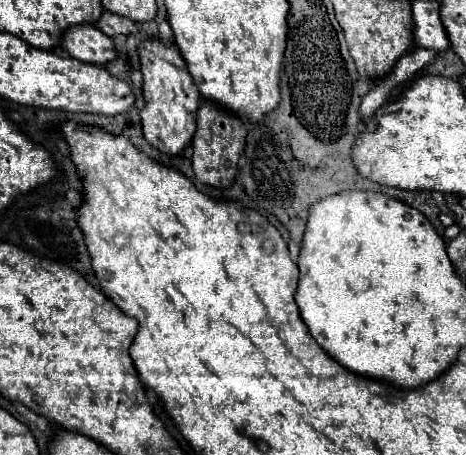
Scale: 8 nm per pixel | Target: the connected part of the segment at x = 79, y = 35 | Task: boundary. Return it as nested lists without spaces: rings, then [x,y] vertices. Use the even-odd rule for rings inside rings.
[[[91,23],[69,27],[65,37],[61,37],[61,47],[65,53],[73,55],[73,59],[81,59],[83,63],[93,65],[105,65],[117,57],[111,37],[101,33]]]

